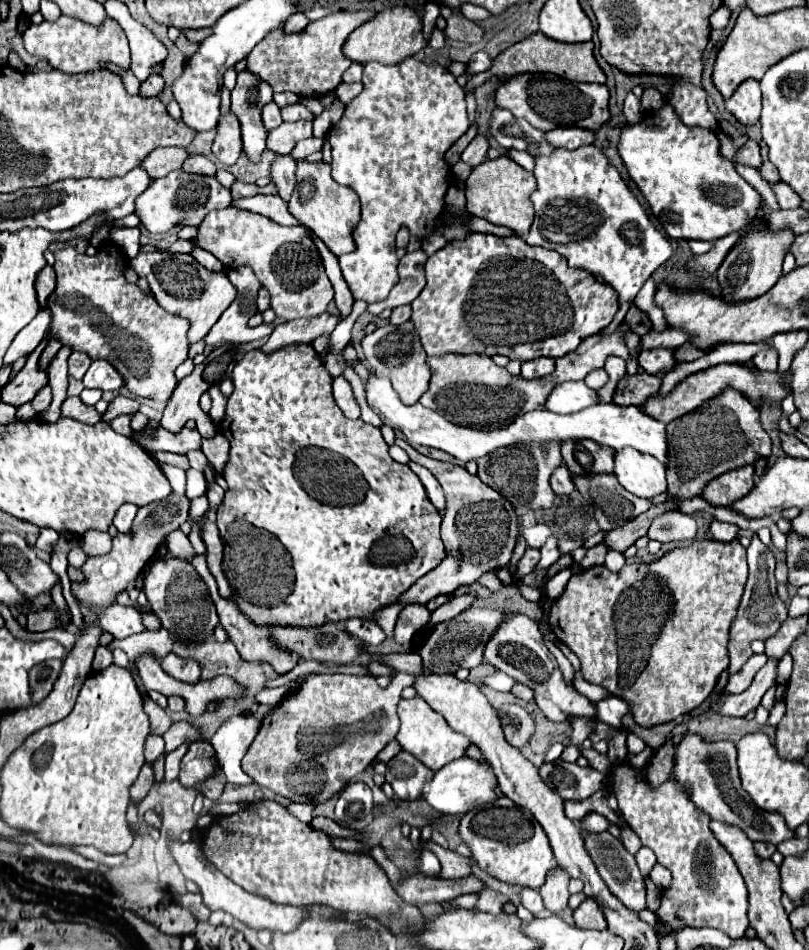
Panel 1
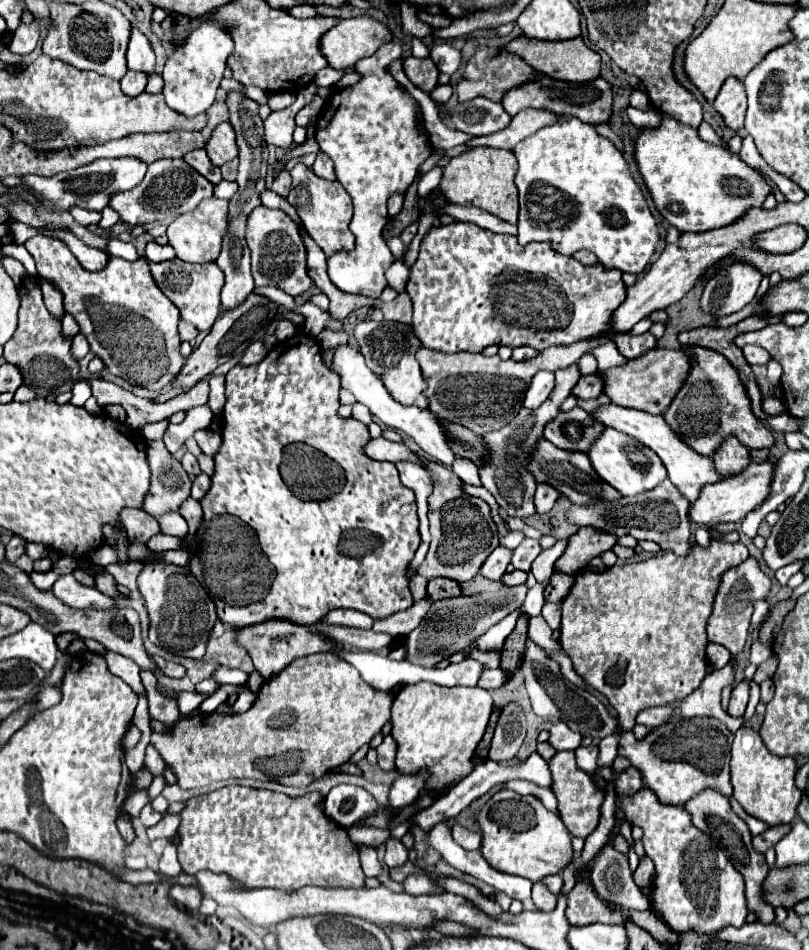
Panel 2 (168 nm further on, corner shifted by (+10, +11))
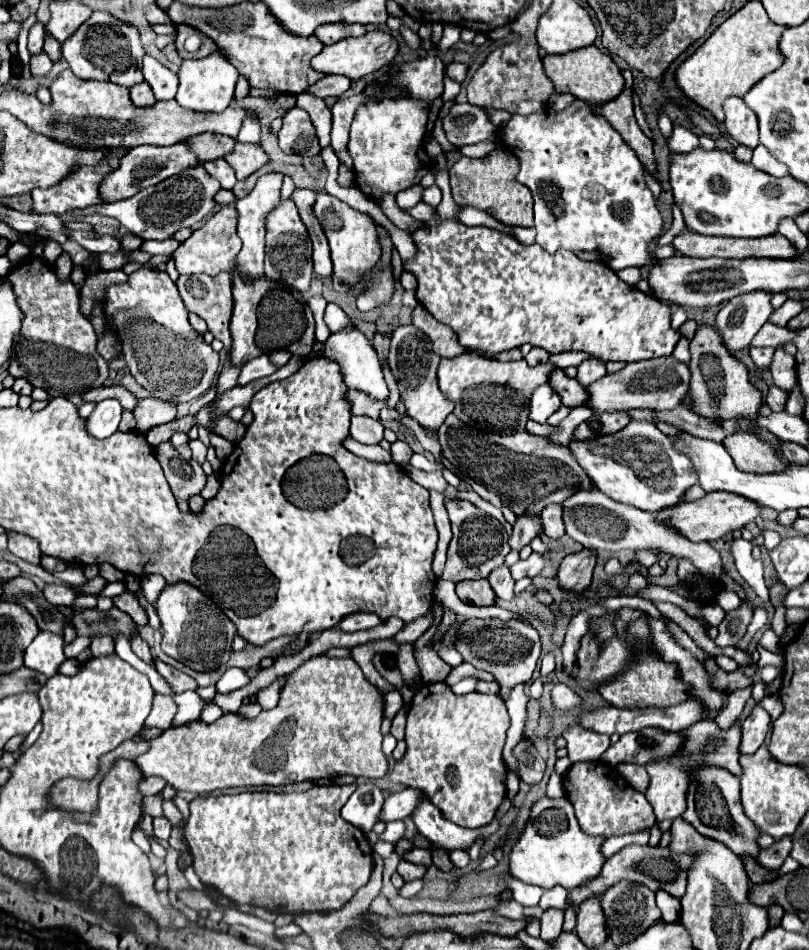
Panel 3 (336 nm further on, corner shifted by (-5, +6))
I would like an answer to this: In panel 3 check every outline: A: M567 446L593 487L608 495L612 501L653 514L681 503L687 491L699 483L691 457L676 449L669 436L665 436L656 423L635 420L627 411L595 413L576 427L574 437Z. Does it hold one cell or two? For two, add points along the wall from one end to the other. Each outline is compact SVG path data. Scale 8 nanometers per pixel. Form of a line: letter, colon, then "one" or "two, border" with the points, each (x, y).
A: two, border (633, 419), (623, 428), (613, 433), (597, 434), (590, 438), (573, 439)

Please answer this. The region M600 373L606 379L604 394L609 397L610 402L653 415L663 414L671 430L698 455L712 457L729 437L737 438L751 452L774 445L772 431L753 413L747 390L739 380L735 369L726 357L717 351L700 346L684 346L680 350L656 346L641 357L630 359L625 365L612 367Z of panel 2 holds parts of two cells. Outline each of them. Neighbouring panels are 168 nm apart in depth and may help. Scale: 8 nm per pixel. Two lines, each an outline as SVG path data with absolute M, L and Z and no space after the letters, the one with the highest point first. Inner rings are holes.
M656 346L641 357L630 359L625 365L600 373L606 379L604 394L609 397L610 402L653 415L662 415L685 384L691 370L692 358L684 349L669 350Z
M700 346L683 349L692 358L692 370L667 411L662 413L671 430L694 453L704 457L712 457L729 437L737 438L751 452L774 445L772 431L753 413L747 390L726 357Z

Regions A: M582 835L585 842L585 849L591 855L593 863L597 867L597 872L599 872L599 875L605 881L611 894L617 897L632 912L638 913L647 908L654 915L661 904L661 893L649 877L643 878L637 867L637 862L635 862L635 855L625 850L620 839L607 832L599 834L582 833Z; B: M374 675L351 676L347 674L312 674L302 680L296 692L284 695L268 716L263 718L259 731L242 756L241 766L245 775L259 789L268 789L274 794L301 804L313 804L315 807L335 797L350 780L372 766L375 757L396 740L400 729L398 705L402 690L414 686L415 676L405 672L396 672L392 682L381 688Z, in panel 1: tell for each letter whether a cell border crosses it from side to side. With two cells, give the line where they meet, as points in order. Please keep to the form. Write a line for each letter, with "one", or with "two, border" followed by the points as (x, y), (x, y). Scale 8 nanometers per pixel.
A: two, border (645, 879), (644, 899), (647, 907)
B: one

